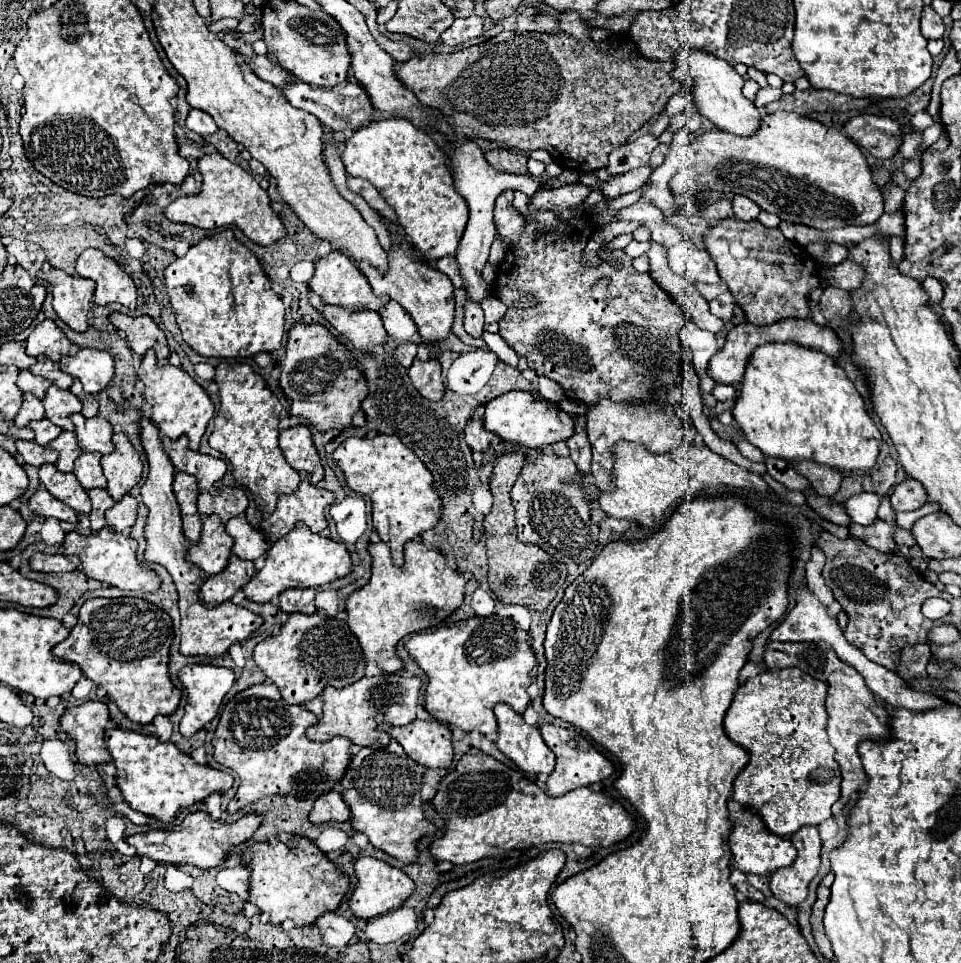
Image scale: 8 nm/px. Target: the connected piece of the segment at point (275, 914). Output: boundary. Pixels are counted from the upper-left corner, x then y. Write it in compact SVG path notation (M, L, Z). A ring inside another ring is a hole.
M296 837L296 849L288 849L284 843L254 843L244 853L248 871L250 871L250 903L254 903L262 913L270 915L272 925L280 925L284 921L294 921L294 925L312 925L320 915L328 911L336 911L348 893L350 881L342 875L342 869L326 859L326 855L306 837Z

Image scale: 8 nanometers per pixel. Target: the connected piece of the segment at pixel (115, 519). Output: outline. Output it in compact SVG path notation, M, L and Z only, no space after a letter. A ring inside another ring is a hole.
M124 495L122 501L118 501L114 507L106 511L106 521L116 531L126 533L136 523L136 515L138 515L138 501L130 495Z

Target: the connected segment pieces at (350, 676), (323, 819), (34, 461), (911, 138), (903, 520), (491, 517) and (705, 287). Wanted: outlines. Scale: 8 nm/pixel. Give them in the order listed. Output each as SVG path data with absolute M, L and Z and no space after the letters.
M288 615L278 637L264 639L254 649L254 661L264 675L280 689L290 705L304 705L318 697L326 685L346 687L364 677L364 653L346 621L322 615Z
M326 793L314 801L314 809L310 811L310 823L344 823L350 821L350 807L338 793Z
M16 441L16 449L22 455L26 465L40 467L44 463L54 463L56 465L56 461L58 461L58 453L54 449L36 445L34 441Z
M906 133L906 135L904 135L904 143L902 143L902 147L900 147L900 155L902 155L904 159L914 157L916 151L918 151L920 141L922 141L922 133Z
M924 505L924 507L916 509L916 511L898 513L898 515L896 515L896 523L898 523L898 527L902 527L902 529L910 529L910 527L914 525L914 521L918 521L920 517L924 517L924 515L928 515L928 513L934 513L934 511L938 511L936 505Z
M506 451L494 461L494 471L490 477L490 491L494 497L494 505L490 513L484 517L484 537L488 547L488 581L498 601L544 611L554 599L558 583L562 583L564 575L558 569L566 569L566 565L558 563L538 545L520 543L516 537L510 489L522 467L524 467L524 455L520 451Z
M720 281L720 283L716 283L716 285L710 285L710 283L694 283L694 287L700 291L700 295L706 299L706 301L710 301L712 297L716 297L716 295L720 295L720 293L724 293L724 291L728 291L728 287L726 287L726 283L724 281Z

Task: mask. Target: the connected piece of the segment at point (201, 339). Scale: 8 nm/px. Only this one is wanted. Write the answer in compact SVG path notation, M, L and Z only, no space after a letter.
M230 229L206 237L198 245L192 245L184 257L176 259L172 265L166 267L164 277L166 277L168 299L174 309L178 327L182 331L182 339L198 355L236 359L236 357L254 357L260 351L270 353L282 347L286 307L280 301L280 297L272 291L270 279L266 277L260 261L250 253L248 247L236 241Z

